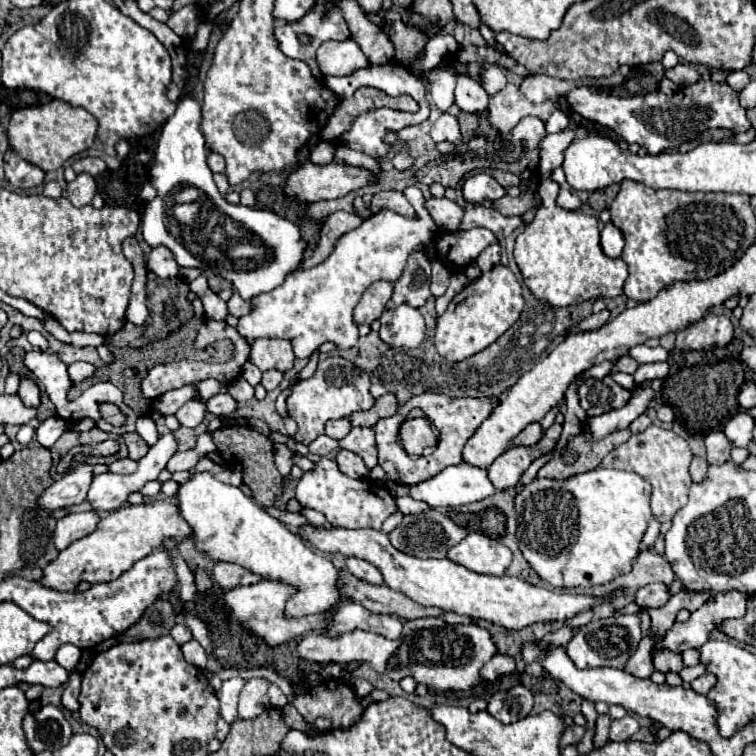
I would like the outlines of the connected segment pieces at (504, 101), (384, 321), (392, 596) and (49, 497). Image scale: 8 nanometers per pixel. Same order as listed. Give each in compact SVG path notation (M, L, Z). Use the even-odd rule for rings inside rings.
M508 84L504 90L490 96L488 122L490 122L490 126L494 126L500 132L502 138L506 138L506 134L522 118L536 116L542 122L546 122L554 110L556 110L554 102L542 102L542 104L534 106L534 104L526 102L526 98L522 98L522 92L518 90L518 86Z
M398 306L380 316L380 338L394 348L418 348L426 338L426 324L418 308Z
M340 570L340 584L344 594L350 594L356 602L366 606L370 612L382 612L382 614L396 614L404 620L414 618L426 618L426 616L442 616L444 610L432 606L426 608L422 604L416 604L414 600L406 598L404 594L398 594L396 590L390 590L386 584L382 586L370 586L368 582L356 580L352 574Z
M80 462L76 470L70 470L58 482L48 486L40 494L36 504L44 512L52 512L56 508L68 508L72 504L80 504L86 498L90 482L92 482L92 464Z

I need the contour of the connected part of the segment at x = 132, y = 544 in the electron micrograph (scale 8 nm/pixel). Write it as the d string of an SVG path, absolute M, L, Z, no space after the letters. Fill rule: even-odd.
M160 500L140 506L118 508L110 516L102 518L92 534L72 542L66 550L62 550L58 558L44 568L44 576L40 578L40 584L60 592L74 592L80 582L90 582L90 584L112 582L122 572L132 568L132 564L138 562L140 558L148 556L156 548L164 548L162 540L168 536L174 542L182 538L190 538L190 526L180 516L180 510L178 506L174 506L174 502Z

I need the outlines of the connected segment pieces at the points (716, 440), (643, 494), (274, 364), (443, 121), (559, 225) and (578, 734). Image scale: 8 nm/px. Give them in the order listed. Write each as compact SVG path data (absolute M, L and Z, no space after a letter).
M710 432L706 436L706 460L708 464L724 464L730 460L730 442L726 442L724 432Z
M596 468L584 474L578 474L574 478L568 480L550 480L550 478L536 478L532 484L524 486L524 490L514 498L514 508L516 508L516 518L518 518L518 546L522 556L526 558L526 562L532 566L532 570L546 580L548 584L552 584L554 588L592 588L592 586L600 586L600 584L608 584L610 580L614 580L620 574L628 574L632 570L632 564L636 560L636 556L640 554L640 540L646 532L646 526L650 522L650 484L644 478L638 478L638 474L634 472L624 472L624 470L610 470L610 468Z
M260 338L252 342L250 362L256 364L262 372L268 370L280 370L288 372L294 364L294 352L290 342L286 340L274 340L274 338Z
M444 112L432 126L432 140L434 142L460 142L460 128L458 128L458 120L456 116Z
M566 128L558 134L548 134L548 138L542 142L539 164L542 182L538 188L542 206L538 208L538 214L534 216L534 220L518 234L514 244L514 260L522 272L524 284L538 300L554 308L580 304L584 300L600 298L600 296L616 298L624 292L624 282L628 278L626 262L604 256L598 242L596 246L588 248L590 252L584 254L582 258L582 228L598 228L598 220L588 214L564 210L556 204L560 186L556 182L550 182L546 174L552 172L556 166L562 165L564 150L574 138L576 138L576 132L572 128Z
M568 726L564 730L564 736L562 736L562 748L570 746L570 744L576 746L584 734L586 734L586 726Z

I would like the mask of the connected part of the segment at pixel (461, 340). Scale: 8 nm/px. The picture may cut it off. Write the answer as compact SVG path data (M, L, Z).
M494 266L478 280L470 282L460 296L456 296L446 312L438 316L434 330L434 346L448 362L460 362L496 342L518 318L524 308L522 288L508 266Z

